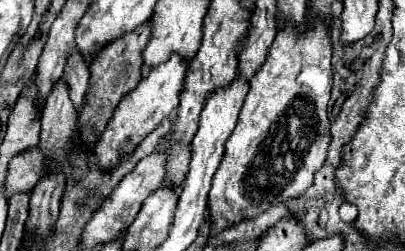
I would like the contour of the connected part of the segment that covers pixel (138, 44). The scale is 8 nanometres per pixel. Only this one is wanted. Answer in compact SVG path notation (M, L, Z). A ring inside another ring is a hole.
M152 19L144 21L140 27L136 27L136 31L130 31L128 35L122 35L120 39L114 39L112 43L108 43L94 57L94 61L90 63L90 73L92 75L90 75L88 105L78 113L76 127L92 123L94 129L96 129L96 133L102 133L106 129L106 123L112 117L112 111L116 109L116 105L120 103L120 99L128 91L132 91L138 85L138 81L142 79L142 73L140 73L142 65L144 65L142 51L144 51L144 45L148 45L150 33L152 33Z

